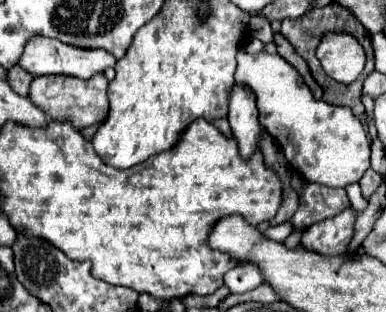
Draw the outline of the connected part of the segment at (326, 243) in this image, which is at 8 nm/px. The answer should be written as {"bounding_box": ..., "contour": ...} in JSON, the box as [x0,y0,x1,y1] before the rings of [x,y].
{"bounding_box":[302,207,358,255],"contour":[[[348,207],[336,217],[320,221],[320,225],[310,225],[302,235],[302,245],[326,255],[346,253],[354,237],[356,217],[358,213],[352,207]]]}

